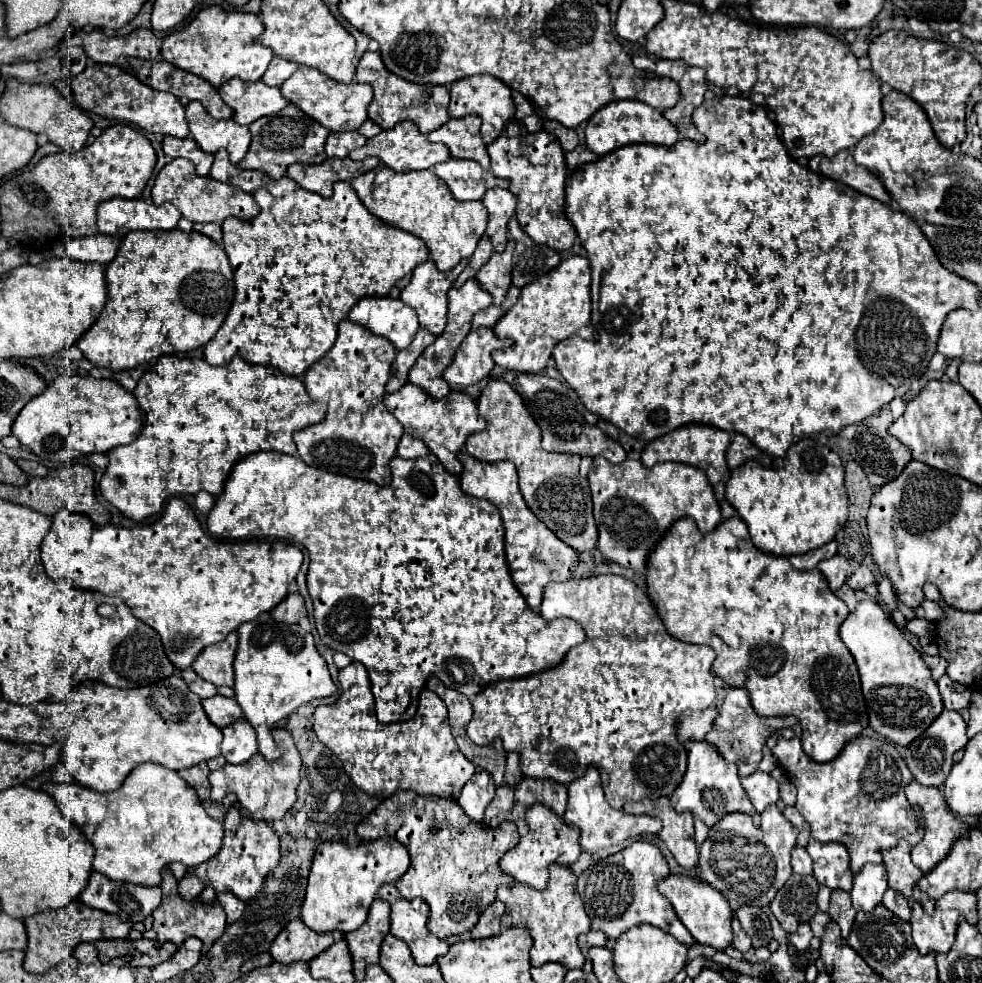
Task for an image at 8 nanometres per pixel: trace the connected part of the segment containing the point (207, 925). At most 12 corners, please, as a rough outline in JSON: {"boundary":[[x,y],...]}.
{"boundary":[[163,869],[163,901],[151,913],[159,943],[187,937],[207,951],[227,927],[215,891],[197,901],[177,893]]}

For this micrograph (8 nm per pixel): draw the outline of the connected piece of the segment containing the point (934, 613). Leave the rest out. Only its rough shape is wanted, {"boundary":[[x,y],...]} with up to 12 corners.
{"boundary":[[925,601],[917,607],[917,617],[929,621],[941,619],[941,611],[939,603]]}

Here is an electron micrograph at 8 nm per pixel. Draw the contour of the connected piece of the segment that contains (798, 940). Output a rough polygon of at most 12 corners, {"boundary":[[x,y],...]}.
{"boundary":[[801,923],[789,941],[795,949],[803,951],[809,947],[813,937],[811,927]]}

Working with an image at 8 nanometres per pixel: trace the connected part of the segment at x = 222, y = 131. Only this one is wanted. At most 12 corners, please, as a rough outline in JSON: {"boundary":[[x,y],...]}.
{"boundary":[[191,101],[191,137],[205,153],[227,149],[231,163],[245,157],[249,127],[209,117]]}

